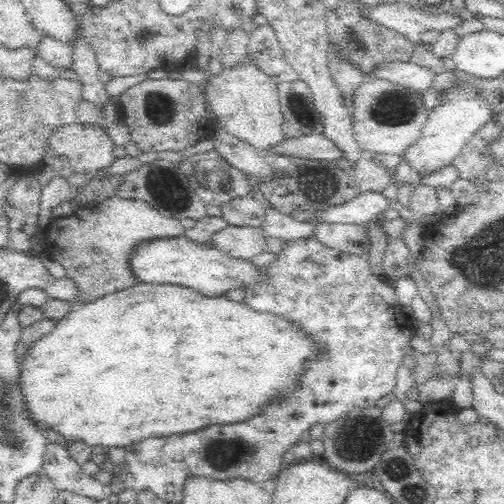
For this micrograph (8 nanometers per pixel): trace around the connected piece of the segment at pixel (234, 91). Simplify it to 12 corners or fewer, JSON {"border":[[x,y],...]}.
{"border":[[254,64],[210,79],[215,126],[260,151],[283,148],[278,84]]}

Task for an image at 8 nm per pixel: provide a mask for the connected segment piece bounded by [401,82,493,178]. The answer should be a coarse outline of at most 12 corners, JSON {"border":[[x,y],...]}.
{"border":[[462,82],[429,111],[404,162],[420,178],[451,165],[491,106]]}

